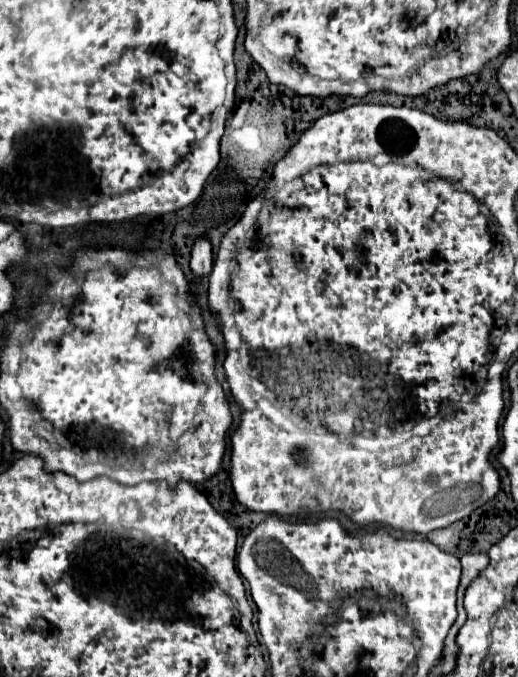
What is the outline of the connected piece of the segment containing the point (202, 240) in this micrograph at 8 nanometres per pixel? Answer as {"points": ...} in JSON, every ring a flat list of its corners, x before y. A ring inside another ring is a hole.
{"points":[[199,237,191,251,191,271,195,275,209,275,213,267,213,249,207,237]]}

